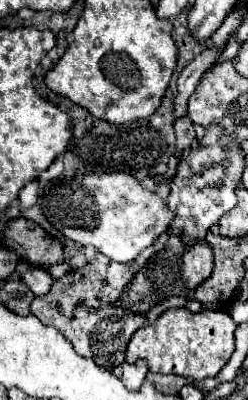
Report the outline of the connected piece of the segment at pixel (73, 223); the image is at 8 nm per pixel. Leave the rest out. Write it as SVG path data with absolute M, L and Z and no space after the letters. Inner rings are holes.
M87 173L73 179L57 179L43 187L41 207L47 221L67 239L79 245L93 245L99 253L113 261L133 261L139 251L167 231L173 213L165 201L147 191L129 173Z

